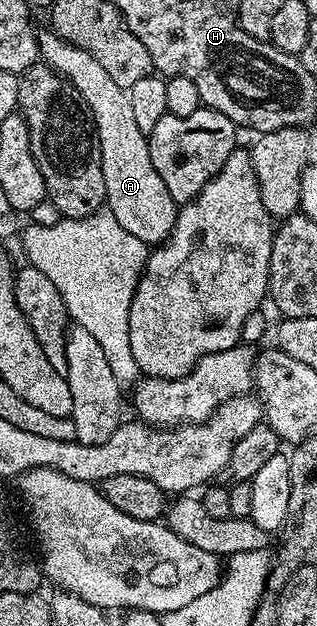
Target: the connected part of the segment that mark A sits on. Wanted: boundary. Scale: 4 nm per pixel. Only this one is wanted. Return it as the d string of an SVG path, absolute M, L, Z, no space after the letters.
M53 30L40 33L39 56L69 81L97 127L107 211L116 218L119 226L123 226L123 230L127 230L127 234L135 234L139 242L147 246L164 245L177 221L179 206L171 194L167 194L159 170L155 170L151 163L149 137L135 123L128 91L117 86L87 50L73 45Z

